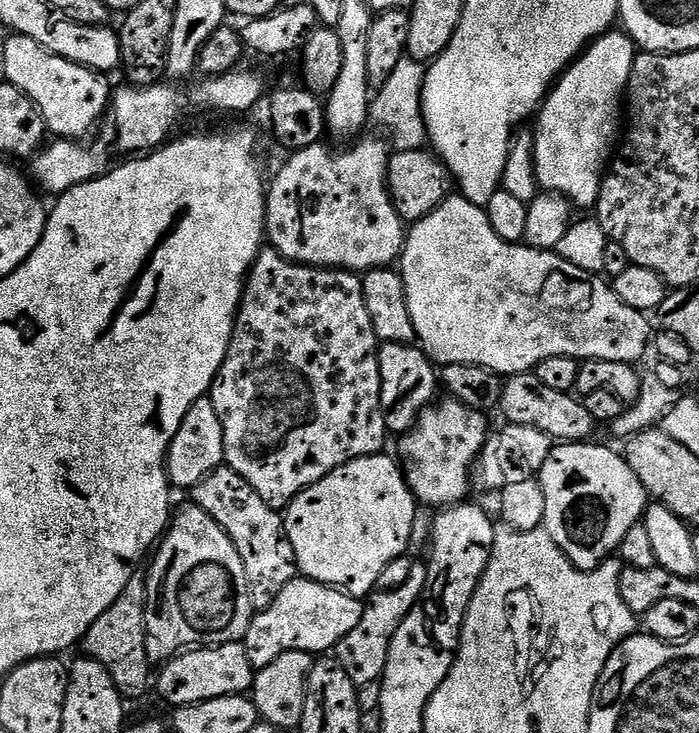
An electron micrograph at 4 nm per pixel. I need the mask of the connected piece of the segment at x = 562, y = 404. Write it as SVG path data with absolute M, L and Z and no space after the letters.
M532 372L509 376L504 380L498 412L499 415L505 416L504 420L509 425L533 427L556 442L588 442L593 439L594 422L586 410L583 399L577 398L572 392L545 386L543 382L538 382L538 378Z

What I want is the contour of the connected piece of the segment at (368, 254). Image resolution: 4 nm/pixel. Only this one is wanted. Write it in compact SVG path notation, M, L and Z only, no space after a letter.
M360 138L355 141L352 152L331 152L327 143L321 142L314 146L306 146L306 150L298 150L291 153L288 161L280 168L276 177L271 177L266 188L266 199L264 201L264 231L266 240L277 252L281 252L287 260L293 260L295 264L311 264L314 268L341 268L345 272L363 274L372 271L374 268L386 268L395 265L400 259L400 253L404 250L406 239L406 225L400 219L398 210L388 193L388 158L390 148L383 139L364 140Z

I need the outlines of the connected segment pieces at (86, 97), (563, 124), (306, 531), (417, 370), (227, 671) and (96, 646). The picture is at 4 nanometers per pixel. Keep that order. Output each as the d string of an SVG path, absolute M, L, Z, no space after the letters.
M15 34L9 35L7 38L9 40L4 44L4 63L2 63L5 81L18 86L18 90L22 90L22 94L26 94L26 98L30 98L34 102L34 106L42 114L45 129L51 135L53 132L53 137L77 142L83 141L83 136L103 116L105 119L106 113L109 111L114 95L114 84L108 81L111 79L103 72L95 72L93 68L75 64L50 50L46 50L38 42L34 42L34 38L26 38Z
M609 30L592 41L552 85L534 120L536 183L543 191L559 192L577 209L595 209L604 174L618 144L622 105L637 55L631 36Z
M381 454L346 462L288 503L283 513L284 529L290 538L290 546L294 546L294 558L301 577L364 598L377 587L375 584L383 578L384 571L407 550L412 540L412 527L416 524L418 501L408 489L401 465L393 460L388 454Z
M381 343L380 353L378 354L378 370L380 371L382 414L384 415L388 431L392 434L409 432L416 425L416 419L422 415L424 409L437 399L437 365L433 364L431 358L415 343Z
M243 643L218 644L185 650L172 657L159 669L154 680L154 688L166 703L176 708L186 708L190 704L201 704L210 698L239 696L252 687L254 669L247 658Z
M137 574L130 578L130 582L126 582L126 590L114 598L114 606L110 606L110 610L106 610L106 614L102 614L102 618L90 626L82 641L83 655L106 666L114 686L128 702L142 699L148 688L150 692L150 681L154 676L154 664L148 658L150 645L145 620L146 579Z

